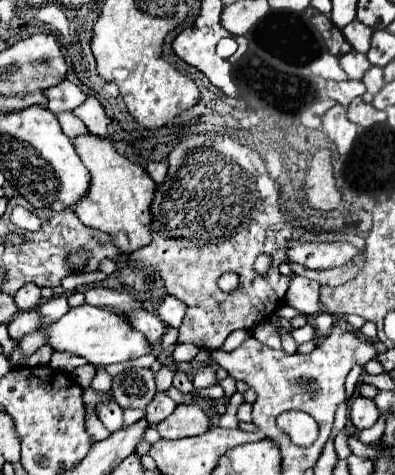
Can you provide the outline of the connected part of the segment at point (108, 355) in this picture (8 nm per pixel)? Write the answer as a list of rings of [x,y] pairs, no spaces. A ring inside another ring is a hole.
[[[91,305],[69,309],[67,315],[63,315],[57,323],[51,325],[51,331],[47,331],[47,335],[49,335],[49,345],[55,351],[69,351],[81,355],[91,365],[107,367],[111,363],[121,363],[121,361],[137,359],[141,355],[149,355],[153,351],[153,345],[145,339],[145,335],[129,327],[129,323],[123,317],[115,315],[113,311],[91,307]]]

